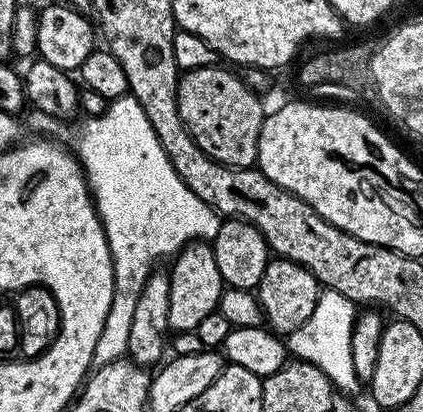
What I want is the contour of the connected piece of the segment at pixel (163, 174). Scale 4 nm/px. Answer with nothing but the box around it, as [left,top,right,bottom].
[77,95,221,346]

